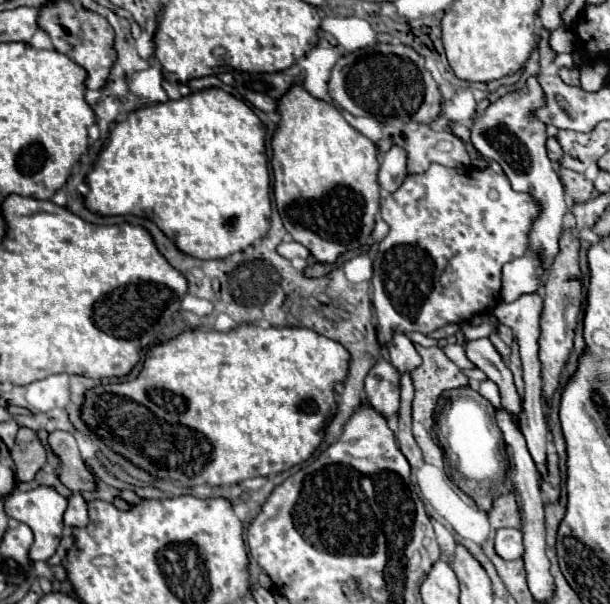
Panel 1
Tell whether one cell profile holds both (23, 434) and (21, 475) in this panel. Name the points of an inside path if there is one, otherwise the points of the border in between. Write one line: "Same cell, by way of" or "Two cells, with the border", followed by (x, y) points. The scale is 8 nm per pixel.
Same cell, by way of (25, 455)

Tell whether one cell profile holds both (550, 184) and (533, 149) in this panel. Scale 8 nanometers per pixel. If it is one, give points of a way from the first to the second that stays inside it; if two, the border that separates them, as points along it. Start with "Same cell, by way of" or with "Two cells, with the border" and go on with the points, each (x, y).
Same cell, by way of (537, 170)

